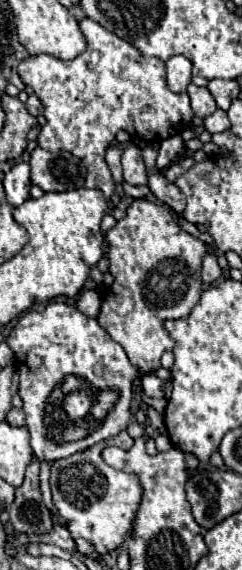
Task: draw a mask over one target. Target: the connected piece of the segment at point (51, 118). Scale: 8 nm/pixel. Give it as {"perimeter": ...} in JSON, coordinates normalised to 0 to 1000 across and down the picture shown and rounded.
{"perimeter":[[[347,32],[331,39],[339,60],[355,60],[364,84],[347,95],[331,95],[306,105],[240,105],[198,95],[124,98],[116,105],[91,105],[74,116],[74,130],[107,151],[140,158],[140,165],[165,172],[182,186],[182,207],[190,218],[165,225],[157,256],[207,267],[273,263],[331,281],[347,281],[364,295],[364,316],[355,330],[397,330],[430,340],[446,351],[471,337],[471,316],[446,298],[446,288],[430,284],[430,270],[446,253],[479,242],[479,232],[521,228],[545,242],[653,249],[694,239],[752,235],[769,225],[785,225],[785,214],[802,207],[802,196],[785,189],[777,165],[719,165],[686,147],[686,112],[661,102],[595,102],[545,77],[488,67],[479,60],[421,49],[405,39]]]}

